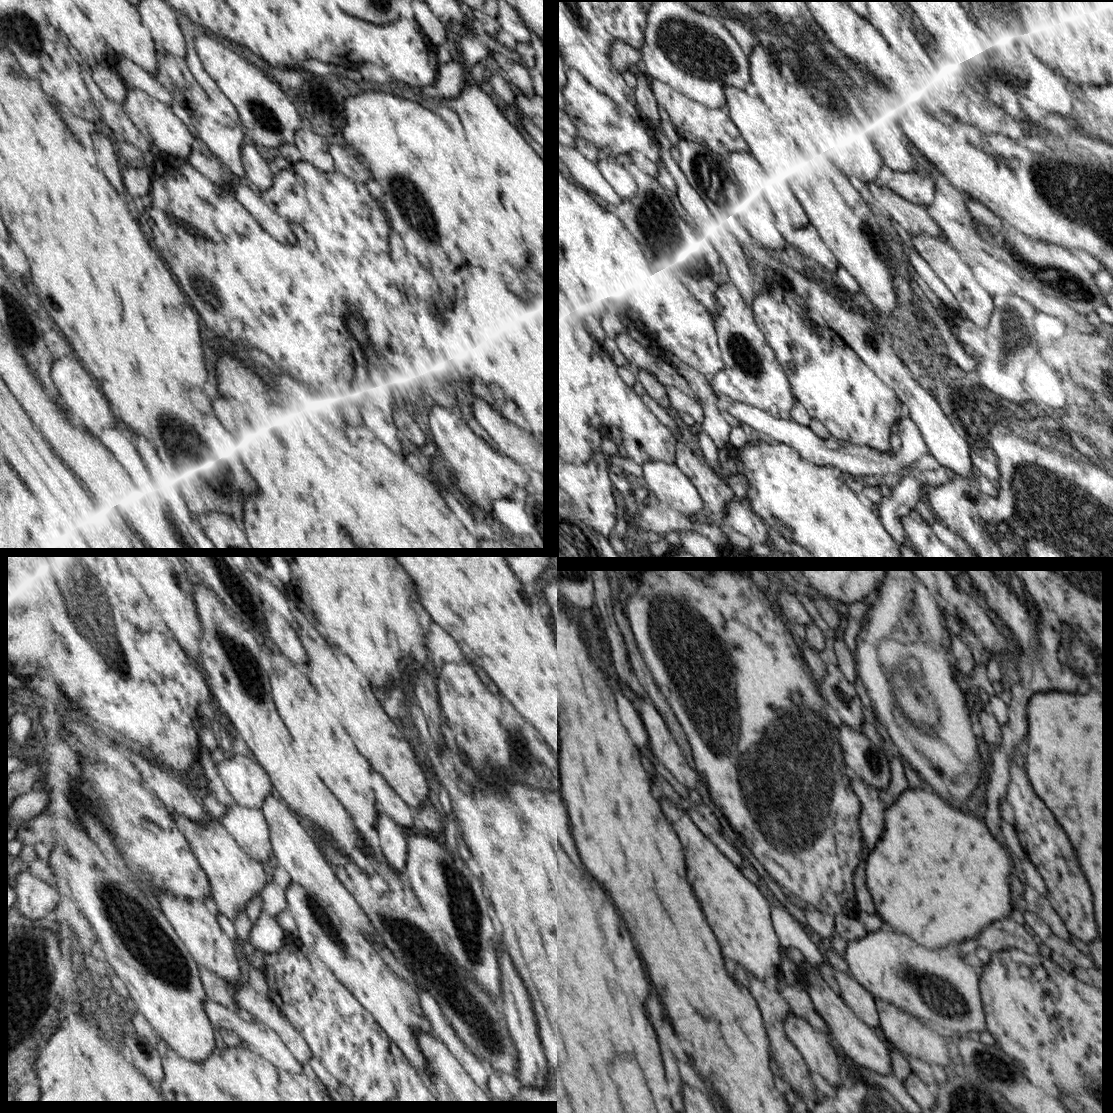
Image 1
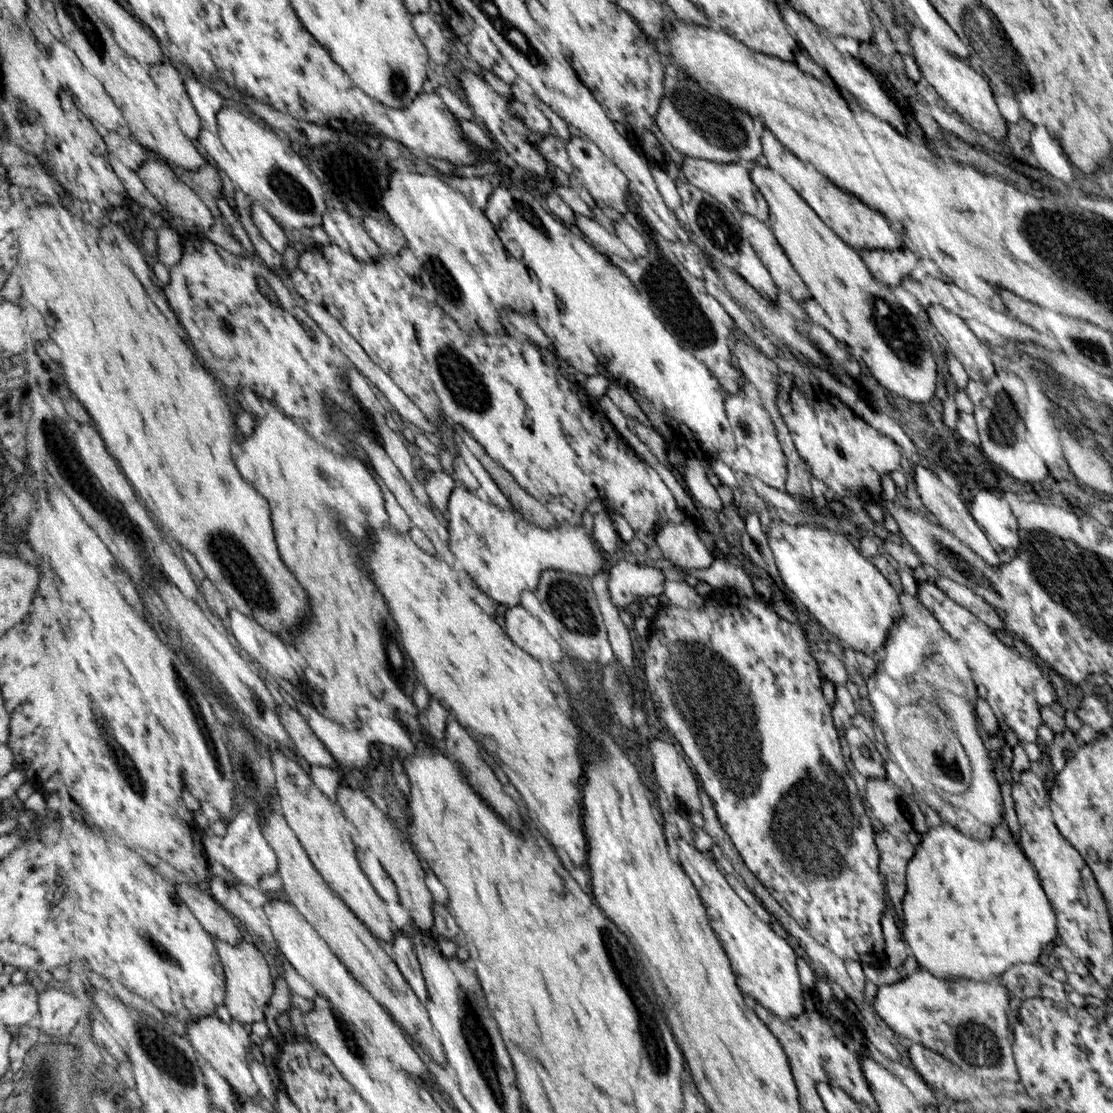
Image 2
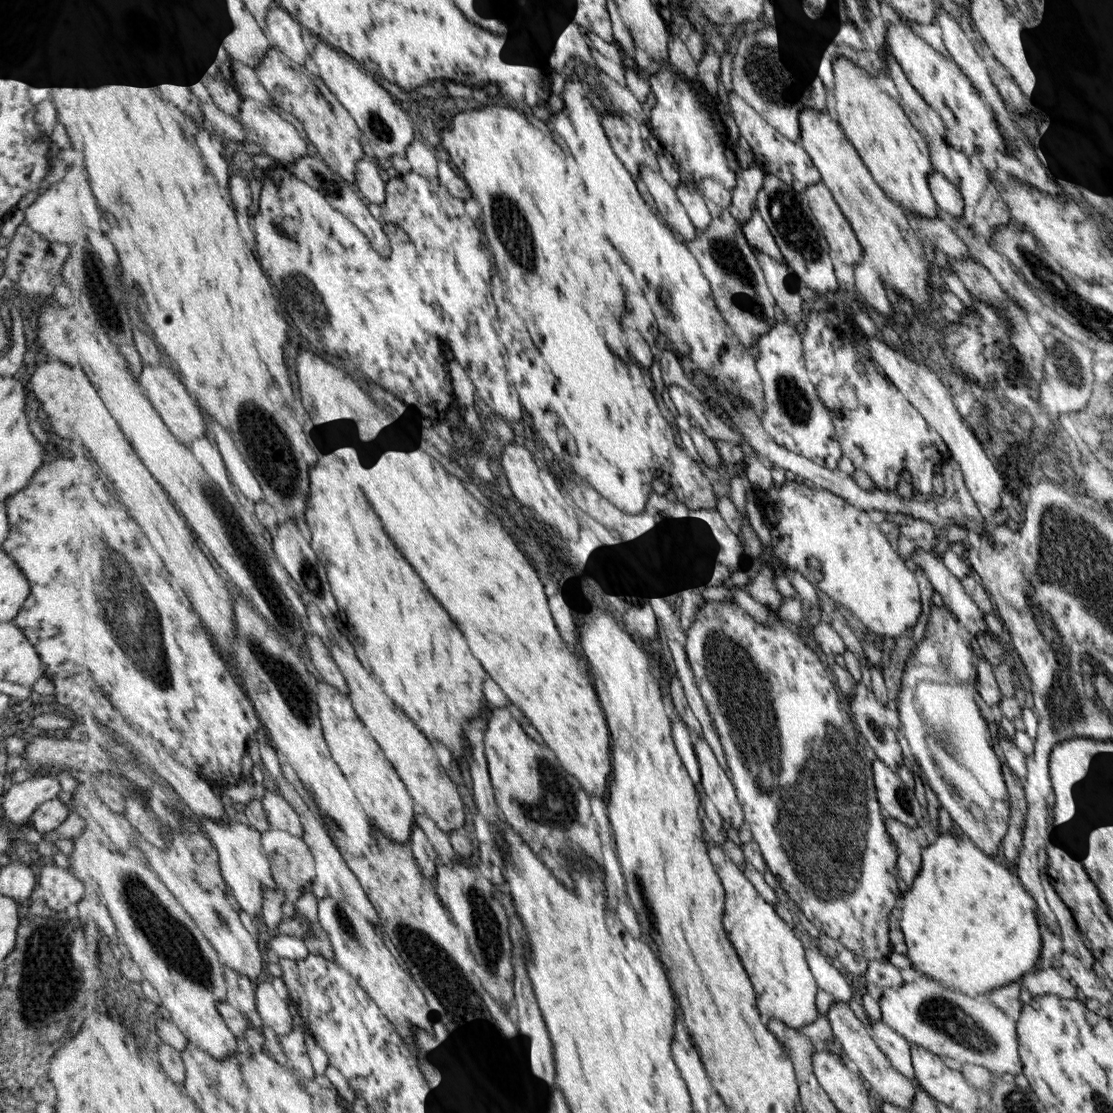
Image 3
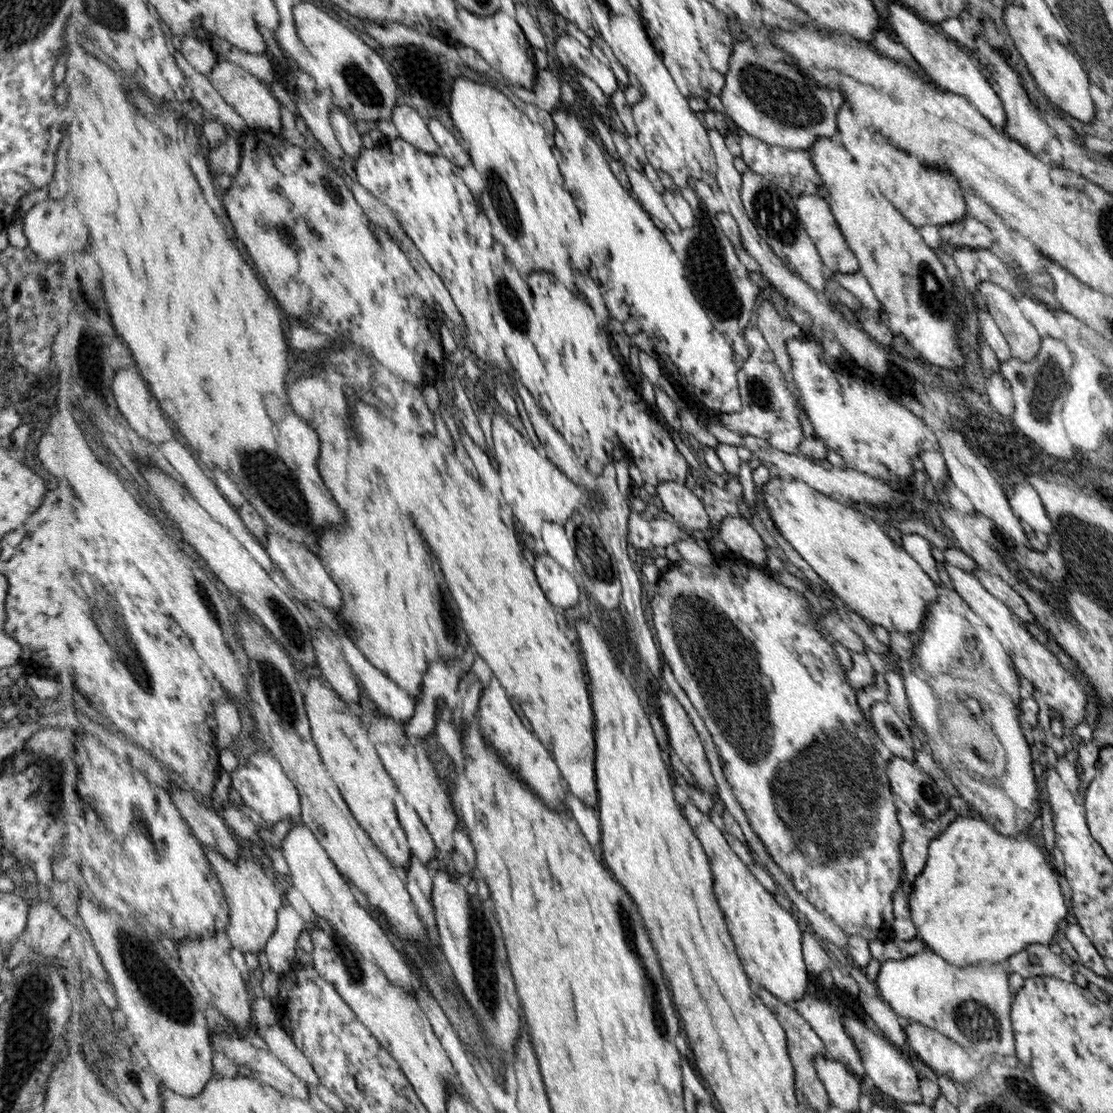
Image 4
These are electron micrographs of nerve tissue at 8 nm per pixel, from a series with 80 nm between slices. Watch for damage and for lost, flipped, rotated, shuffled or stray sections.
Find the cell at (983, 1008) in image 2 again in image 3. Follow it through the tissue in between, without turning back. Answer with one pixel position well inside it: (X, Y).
(979, 1036)

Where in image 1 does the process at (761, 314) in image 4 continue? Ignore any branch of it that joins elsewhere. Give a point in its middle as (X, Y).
(730, 251)

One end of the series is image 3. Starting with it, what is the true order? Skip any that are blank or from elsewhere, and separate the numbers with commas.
3, 1, 4, 2

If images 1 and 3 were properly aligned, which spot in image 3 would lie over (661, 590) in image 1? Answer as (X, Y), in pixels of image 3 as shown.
(709, 615)

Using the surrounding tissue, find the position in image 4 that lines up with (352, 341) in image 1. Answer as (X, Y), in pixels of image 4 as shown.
(443, 333)

